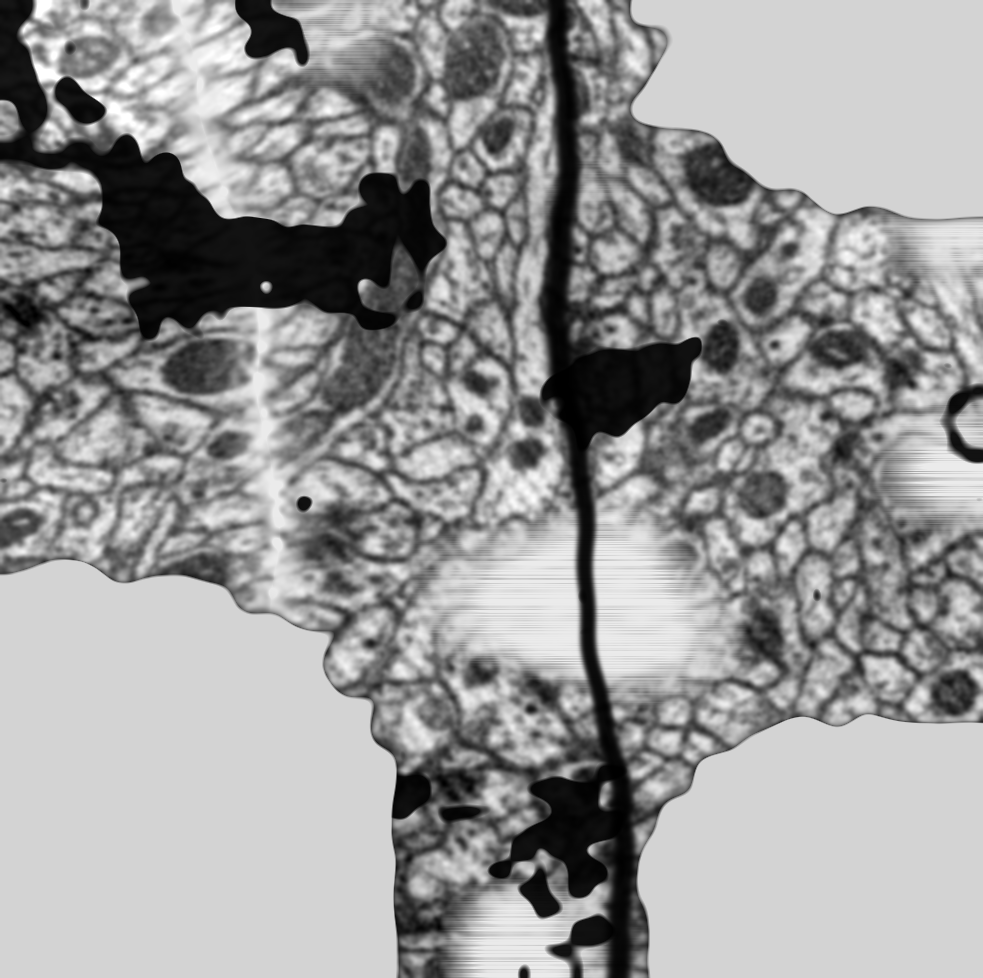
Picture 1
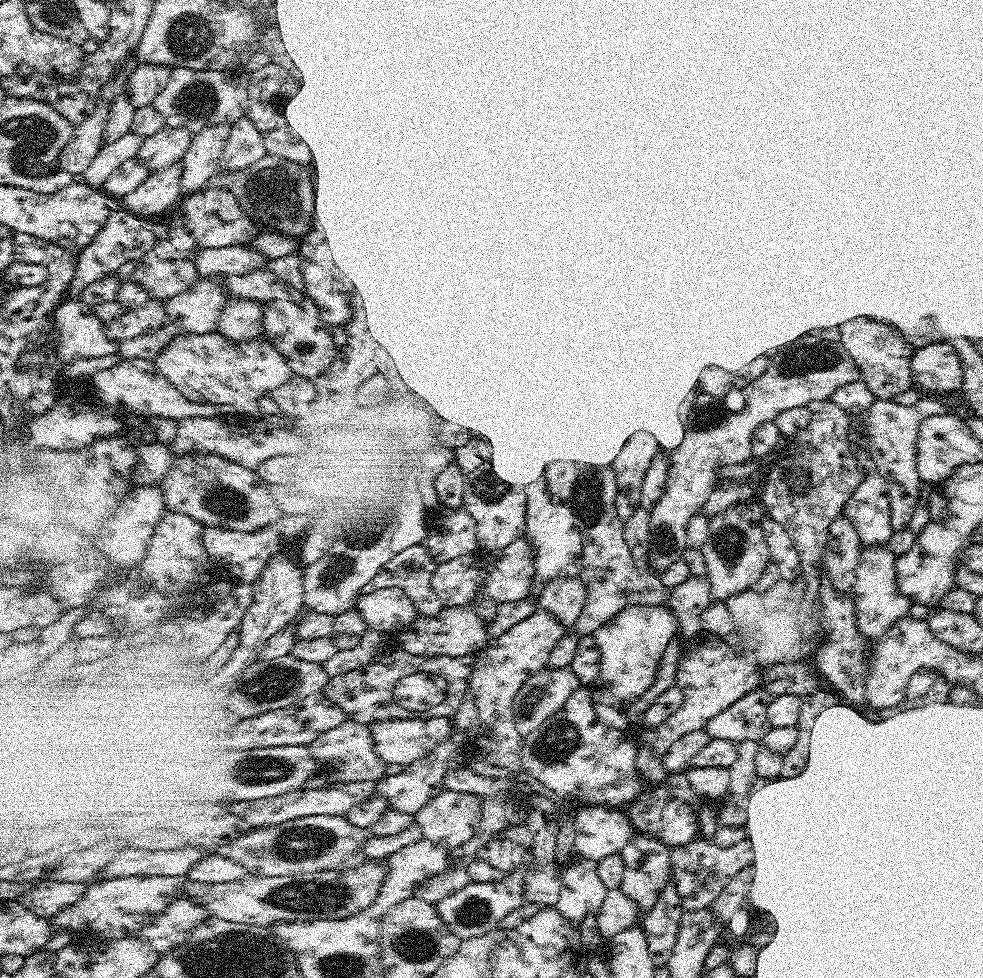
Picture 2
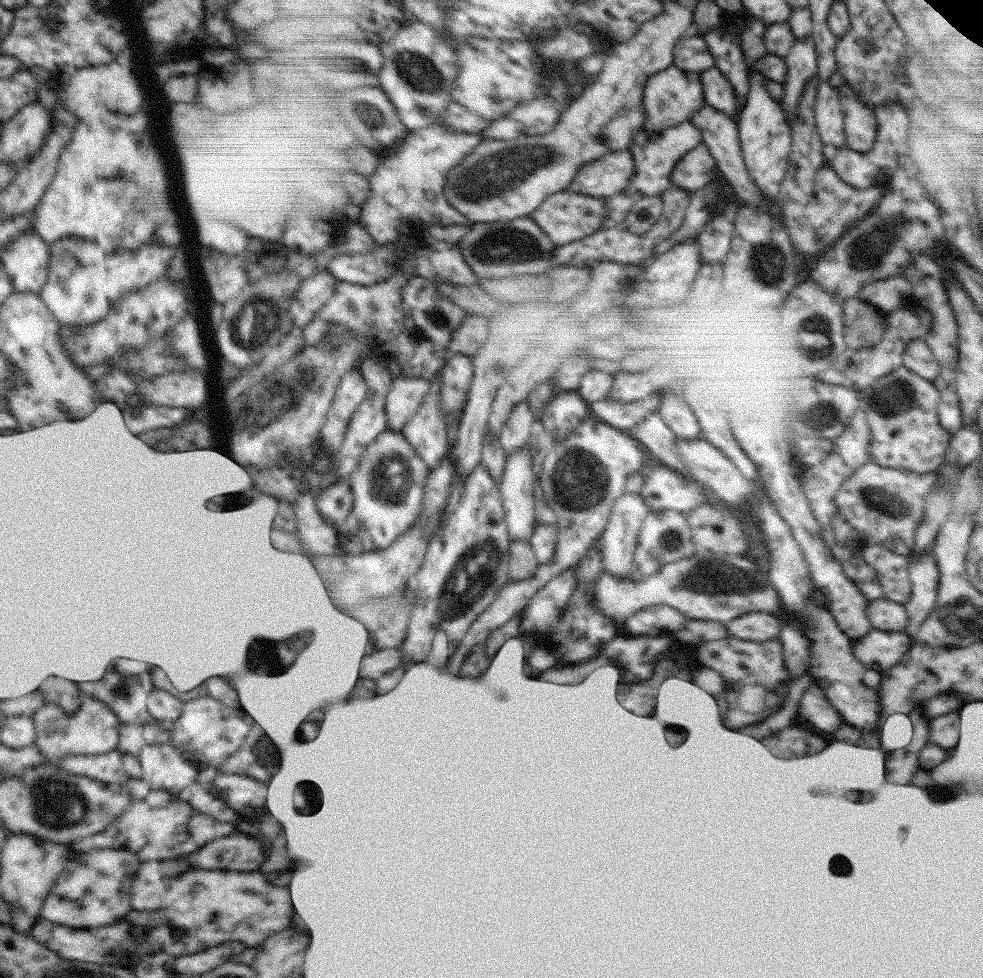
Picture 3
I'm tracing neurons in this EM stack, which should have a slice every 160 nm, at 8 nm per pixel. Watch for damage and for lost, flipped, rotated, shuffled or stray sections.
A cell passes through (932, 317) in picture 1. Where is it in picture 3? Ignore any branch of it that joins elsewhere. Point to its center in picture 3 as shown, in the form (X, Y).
(888, 616)

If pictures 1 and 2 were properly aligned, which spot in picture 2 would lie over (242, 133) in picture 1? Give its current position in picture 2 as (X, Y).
(189, 267)

